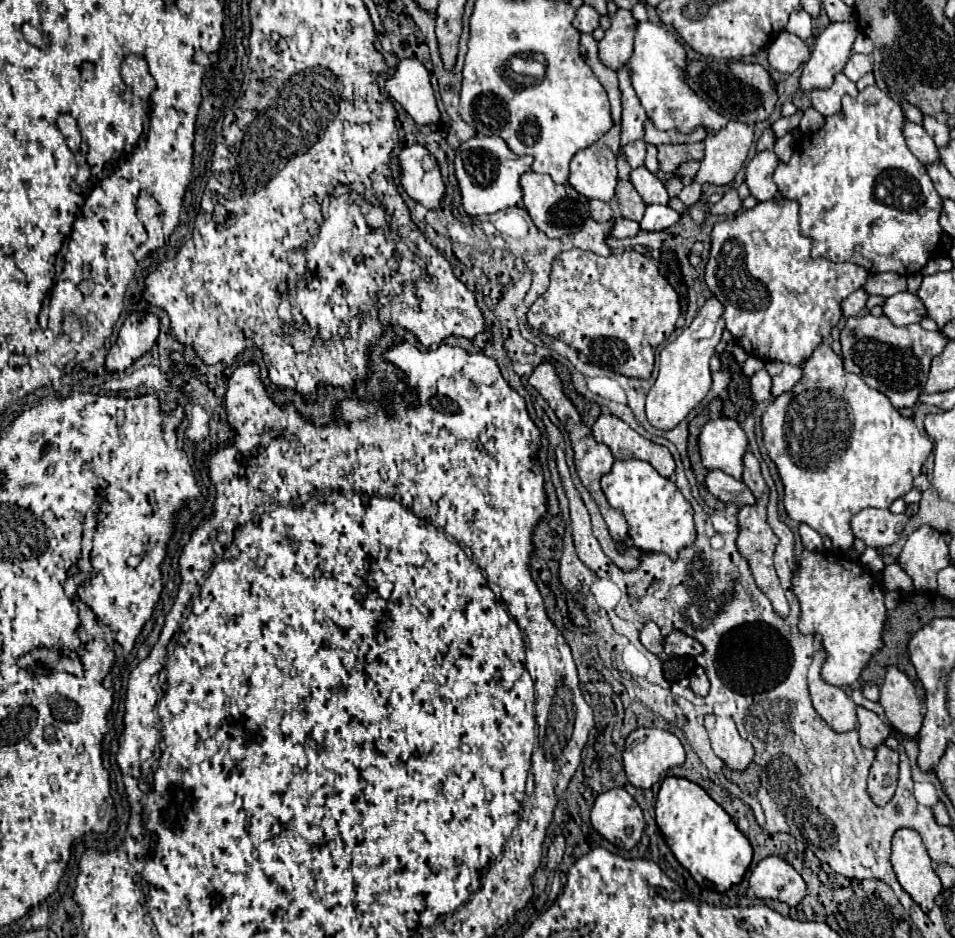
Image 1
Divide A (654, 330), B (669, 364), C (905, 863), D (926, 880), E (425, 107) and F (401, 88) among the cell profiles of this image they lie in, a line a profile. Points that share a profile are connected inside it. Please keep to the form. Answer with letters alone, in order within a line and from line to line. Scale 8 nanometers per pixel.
A
B
C D
E F

